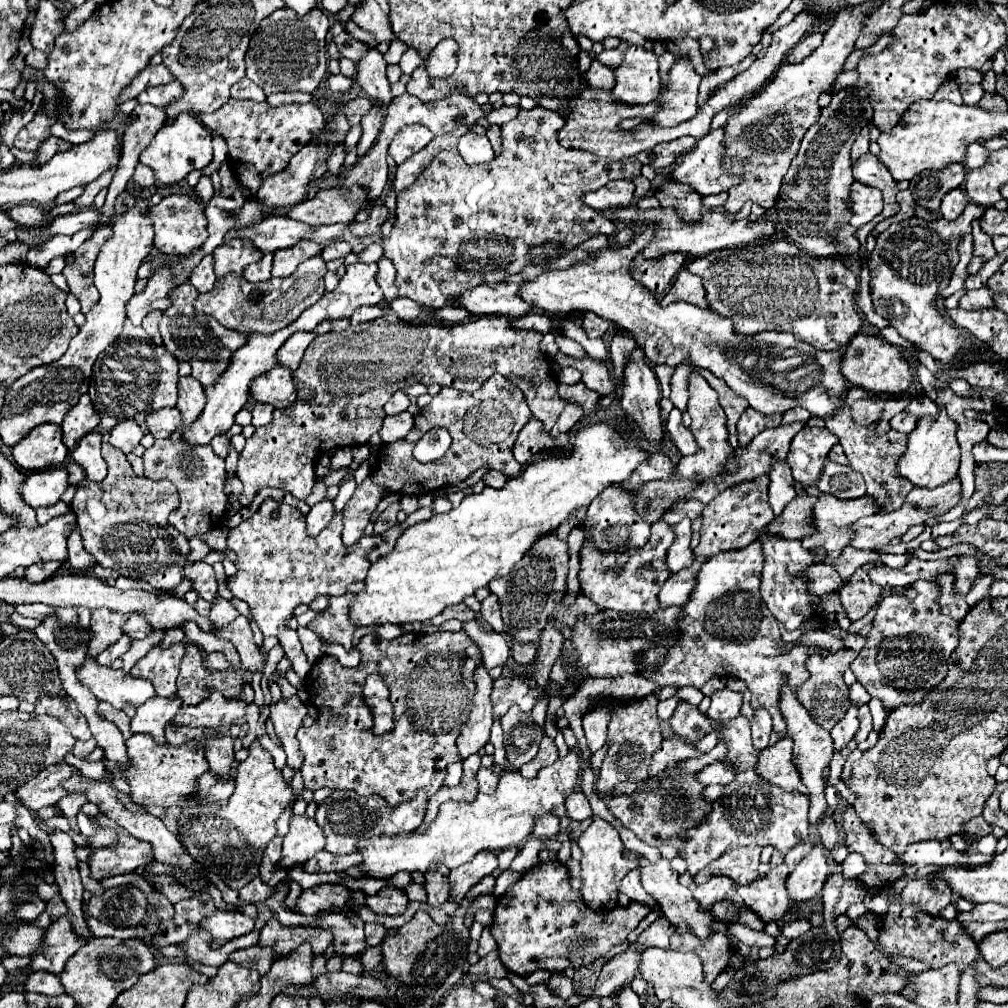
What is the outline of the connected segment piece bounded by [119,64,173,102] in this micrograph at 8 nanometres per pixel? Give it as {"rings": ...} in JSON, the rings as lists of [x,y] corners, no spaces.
{"rings":[[[149,64],[145,70],[141,70],[133,82],[129,84],[129,88],[125,88],[119,96],[119,102],[137,98],[141,90],[149,88],[149,86],[159,86],[159,84],[167,84],[173,80],[173,74],[163,66],[163,64]]]}

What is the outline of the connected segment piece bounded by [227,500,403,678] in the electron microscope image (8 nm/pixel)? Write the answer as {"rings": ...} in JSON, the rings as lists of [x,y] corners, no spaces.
{"rings":[[[265,500],[261,508],[241,522],[235,530],[229,532],[229,548],[237,554],[237,574],[229,578],[229,590],[233,598],[239,598],[249,604],[255,624],[263,636],[277,636],[285,650],[285,656],[291,662],[291,668],[299,678],[309,674],[311,664],[307,662],[305,652],[295,630],[289,630],[287,622],[293,618],[293,610],[299,604],[311,604],[315,596],[341,596],[347,586],[363,580],[369,564],[383,554],[393,550],[393,544],[401,536],[403,526],[397,522],[381,536],[363,536],[351,548],[341,540],[341,514],[333,518],[329,528],[319,536],[305,536],[305,518],[299,510],[279,504],[275,500]]]}

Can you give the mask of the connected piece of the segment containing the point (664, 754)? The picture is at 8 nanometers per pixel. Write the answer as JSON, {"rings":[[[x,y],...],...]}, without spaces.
{"rings":[[[677,736],[663,740],[663,744],[657,748],[657,752],[651,758],[651,766],[647,772],[647,778],[653,778],[657,774],[661,774],[667,766],[685,760],[685,758],[697,758],[699,750],[695,750],[689,742],[677,740]]]}

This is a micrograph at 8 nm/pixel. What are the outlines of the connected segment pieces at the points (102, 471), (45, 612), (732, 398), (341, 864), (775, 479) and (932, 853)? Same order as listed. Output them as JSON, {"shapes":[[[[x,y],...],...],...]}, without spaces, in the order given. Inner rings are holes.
{"shapes":[[[[91,432],[83,436],[77,444],[77,448],[71,454],[73,462],[79,464],[87,476],[87,480],[101,482],[107,476],[107,464],[101,456],[101,434]]],[[[21,604],[15,606],[15,612],[19,612],[25,618],[35,618],[39,620],[39,616],[49,616],[49,612],[53,612],[53,606],[45,606],[45,604]]],[[[699,370],[699,372],[705,376],[705,380],[709,382],[709,386],[719,394],[719,402],[721,402],[725,414],[727,414],[729,444],[731,444],[731,448],[737,448],[737,420],[739,420],[739,416],[743,414],[743,410],[749,408],[749,404],[747,404],[745,398],[741,398],[741,396],[737,396],[733,390],[729,390],[729,386],[727,386],[723,380],[717,380],[711,372],[705,372],[705,370]]],[[[319,852],[317,856],[313,856],[311,860],[307,860],[307,864],[303,866],[307,872],[343,872],[345,868],[359,864],[361,862],[361,854],[353,852],[347,856],[333,856],[329,852]]],[[[773,460],[767,476],[771,478],[769,504],[771,504],[773,512],[775,512],[775,516],[781,516],[785,504],[789,504],[795,498],[793,476],[789,472],[789,464],[785,460]]],[[[937,840],[929,842],[917,842],[907,848],[905,854],[901,854],[901,860],[905,860],[905,868],[917,866],[923,868],[927,864],[955,864],[955,862],[969,862],[972,865],[982,865],[990,862],[993,856],[984,854],[959,854],[955,848],[943,848]]]]}

